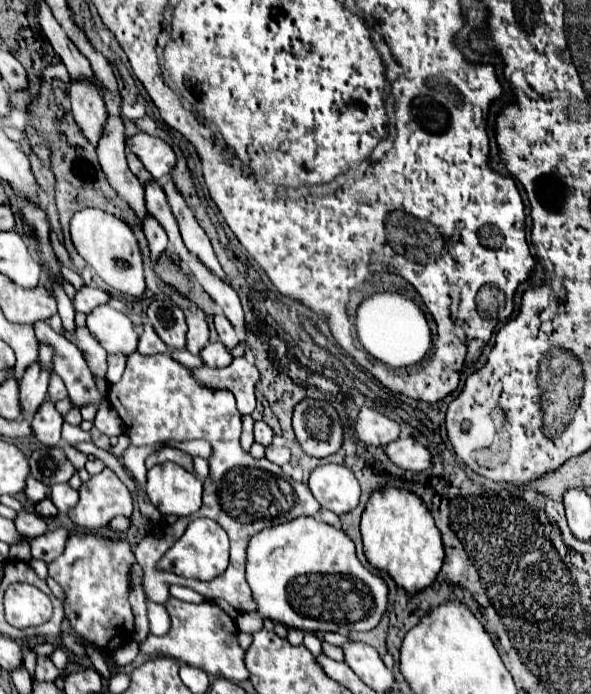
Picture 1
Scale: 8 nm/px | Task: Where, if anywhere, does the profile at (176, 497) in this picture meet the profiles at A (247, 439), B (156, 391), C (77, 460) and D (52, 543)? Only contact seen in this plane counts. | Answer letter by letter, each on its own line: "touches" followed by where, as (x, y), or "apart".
A: apart
B: touches (200, 506)
C: apart
D: apart

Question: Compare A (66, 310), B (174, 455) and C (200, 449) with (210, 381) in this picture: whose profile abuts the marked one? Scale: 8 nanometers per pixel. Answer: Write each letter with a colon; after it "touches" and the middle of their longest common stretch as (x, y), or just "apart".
A: apart
B: apart
C: apart

